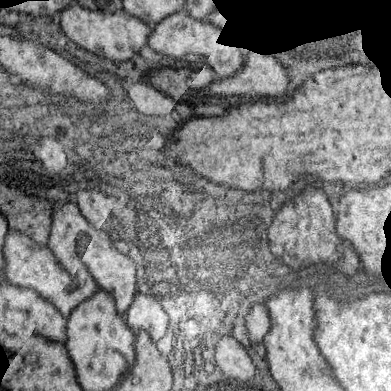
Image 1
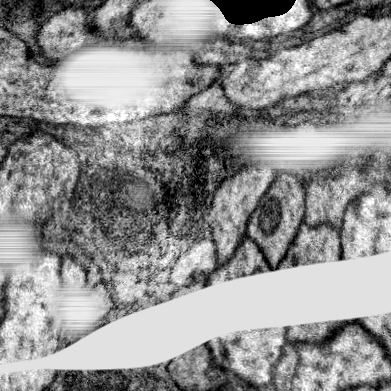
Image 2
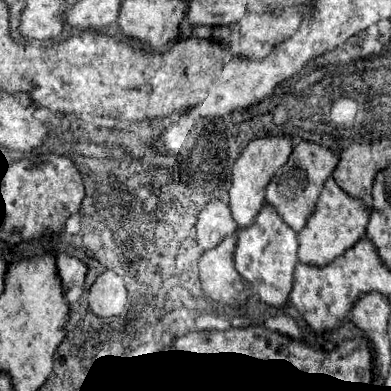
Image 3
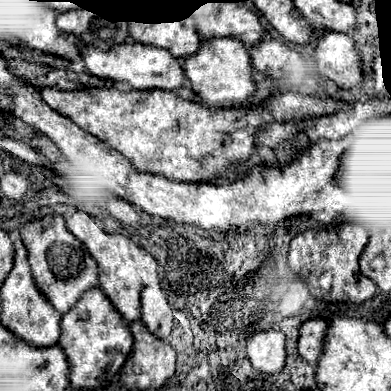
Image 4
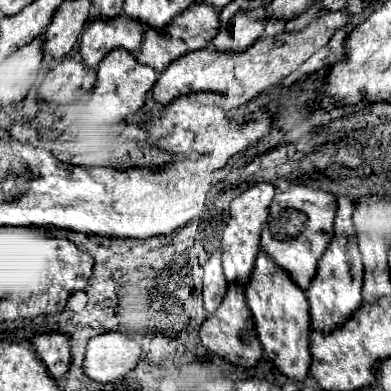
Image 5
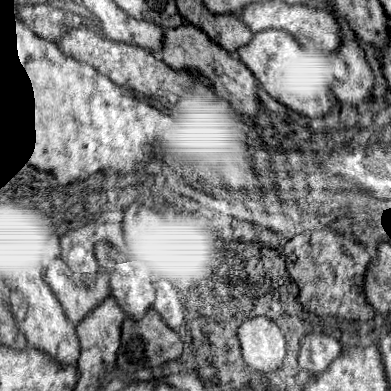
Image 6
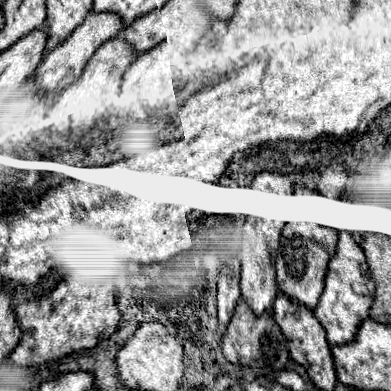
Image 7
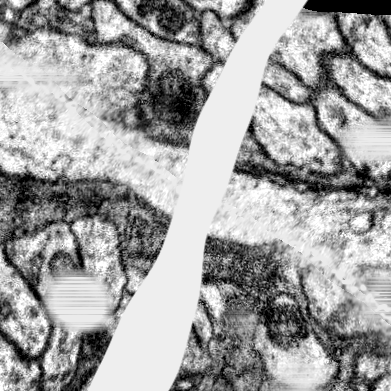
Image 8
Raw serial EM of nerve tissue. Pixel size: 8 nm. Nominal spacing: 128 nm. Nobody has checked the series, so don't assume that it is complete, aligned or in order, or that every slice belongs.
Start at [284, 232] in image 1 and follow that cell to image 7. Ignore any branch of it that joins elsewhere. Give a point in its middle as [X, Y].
[75, 317]

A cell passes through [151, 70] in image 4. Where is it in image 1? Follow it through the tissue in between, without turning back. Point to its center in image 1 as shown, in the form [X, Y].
[116, 36]

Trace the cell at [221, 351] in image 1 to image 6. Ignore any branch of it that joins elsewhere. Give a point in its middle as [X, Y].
[262, 347]

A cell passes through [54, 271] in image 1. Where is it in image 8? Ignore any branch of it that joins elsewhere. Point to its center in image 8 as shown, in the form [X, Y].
[27, 324]

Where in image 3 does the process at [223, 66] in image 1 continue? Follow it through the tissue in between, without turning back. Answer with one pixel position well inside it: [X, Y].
[100, 7]

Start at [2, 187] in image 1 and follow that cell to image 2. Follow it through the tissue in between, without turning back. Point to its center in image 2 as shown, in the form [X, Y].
[325, 202]

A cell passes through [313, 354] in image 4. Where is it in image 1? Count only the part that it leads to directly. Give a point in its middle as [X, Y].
[256, 321]

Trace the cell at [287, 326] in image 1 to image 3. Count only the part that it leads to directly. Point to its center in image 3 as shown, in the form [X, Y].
[22, 329]

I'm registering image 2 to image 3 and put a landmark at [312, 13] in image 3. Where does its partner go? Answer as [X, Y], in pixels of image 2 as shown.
[303, 69]

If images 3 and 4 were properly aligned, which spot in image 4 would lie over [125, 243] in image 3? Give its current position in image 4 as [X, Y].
[247, 301]

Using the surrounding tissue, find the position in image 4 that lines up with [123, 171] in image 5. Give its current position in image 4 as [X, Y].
[253, 163]

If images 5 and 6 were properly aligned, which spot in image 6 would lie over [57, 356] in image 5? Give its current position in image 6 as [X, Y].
[300, 338]

